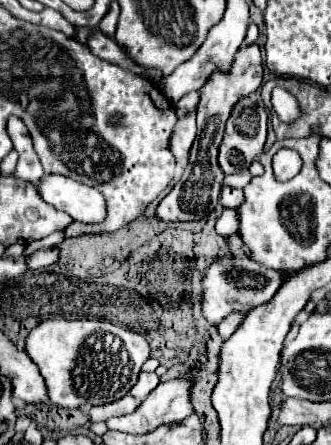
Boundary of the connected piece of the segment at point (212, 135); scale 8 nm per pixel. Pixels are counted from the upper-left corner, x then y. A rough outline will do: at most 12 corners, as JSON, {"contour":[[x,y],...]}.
{"contour":[[260,48],[202,86],[198,134],[158,218],[202,220],[224,172],[218,148],[234,102],[262,84]]}

